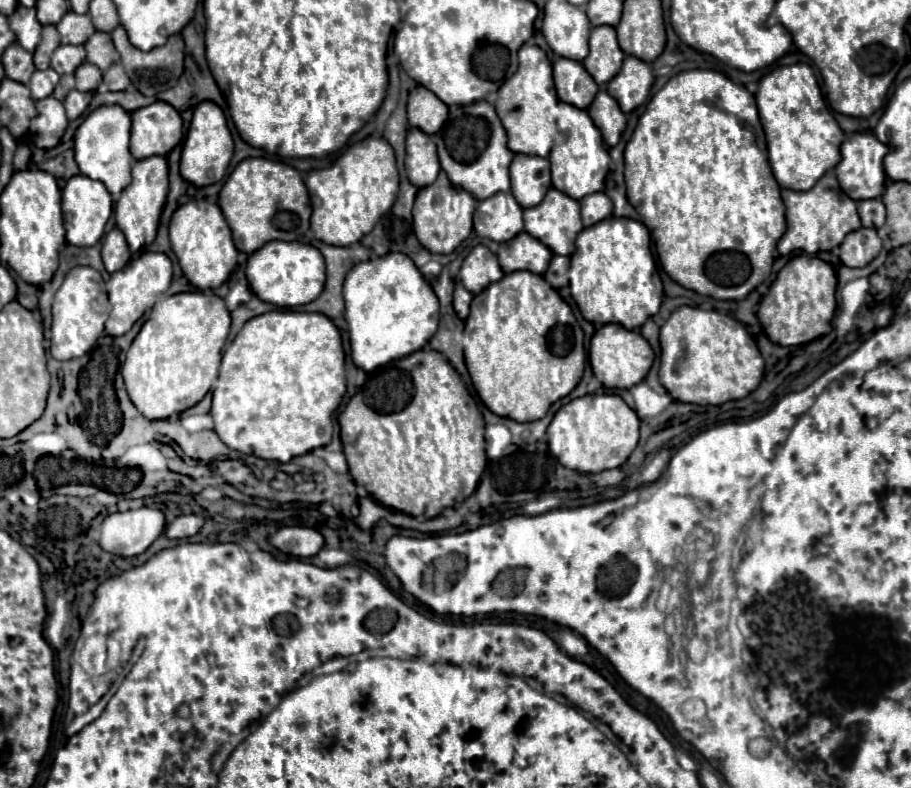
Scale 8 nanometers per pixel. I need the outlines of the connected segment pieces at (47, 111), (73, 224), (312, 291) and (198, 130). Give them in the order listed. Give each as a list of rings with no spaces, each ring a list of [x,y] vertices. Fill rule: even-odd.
[[[55,97],[41,99],[37,101],[37,117],[29,127],[29,139],[41,149],[53,149],[61,141],[67,123],[69,121],[61,101]]]
[[[75,175],[67,181],[67,185],[63,189],[61,209],[63,209],[63,215],[65,215],[67,241],[71,245],[77,245],[77,247],[89,247],[89,245],[95,245],[101,239],[105,225],[107,225],[111,211],[113,211],[113,201],[111,201],[111,195],[101,181],[93,181],[85,175]]]
[[[269,241],[261,249],[249,255],[247,261],[247,281],[253,293],[265,301],[279,307],[299,307],[317,299],[325,285],[325,259],[321,253],[307,243],[299,241]]]
[[[203,101],[195,107],[185,143],[183,143],[183,155],[181,155],[181,175],[189,183],[203,187],[211,185],[223,179],[227,173],[231,157],[233,157],[233,139],[227,127],[227,119],[219,105],[213,101]]]

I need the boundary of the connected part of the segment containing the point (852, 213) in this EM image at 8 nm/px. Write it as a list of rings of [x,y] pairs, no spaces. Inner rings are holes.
[[[825,173],[815,187],[809,191],[781,191],[783,203],[787,207],[787,231],[779,239],[777,249],[781,255],[787,255],[791,251],[803,251],[803,253],[817,253],[817,251],[831,251],[845,239],[847,233],[861,229],[861,221],[857,215],[855,201],[849,199],[839,183],[835,173]]]

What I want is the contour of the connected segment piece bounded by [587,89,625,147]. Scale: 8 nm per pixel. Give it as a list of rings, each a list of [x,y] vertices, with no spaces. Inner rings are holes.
[[[601,89],[593,103],[589,105],[589,115],[595,121],[595,125],[601,129],[605,145],[613,147],[617,145],[623,129],[625,129],[625,113],[617,107],[617,101],[605,91]]]

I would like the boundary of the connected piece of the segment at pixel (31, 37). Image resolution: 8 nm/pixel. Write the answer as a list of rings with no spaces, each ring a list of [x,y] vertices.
[[[17,7],[13,15],[9,15],[9,27],[17,35],[17,43],[25,47],[27,51],[33,51],[37,43],[41,41],[41,29],[43,25],[37,23],[35,9],[29,7]]]

